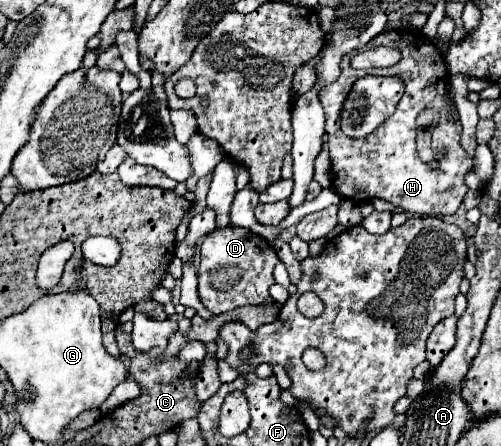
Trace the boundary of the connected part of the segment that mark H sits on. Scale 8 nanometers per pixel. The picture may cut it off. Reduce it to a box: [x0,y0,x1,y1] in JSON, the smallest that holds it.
[318,30,472,216]

